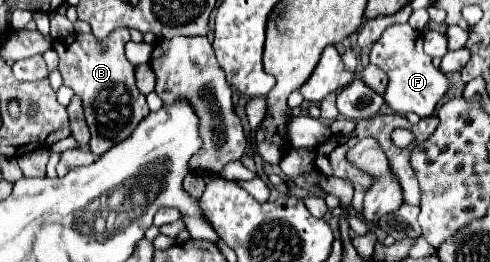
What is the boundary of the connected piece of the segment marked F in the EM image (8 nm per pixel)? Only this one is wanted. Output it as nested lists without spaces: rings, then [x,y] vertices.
[[[408,23],[404,25],[390,25],[378,43],[374,43],[370,51],[370,63],[380,67],[390,83],[384,93],[384,99],[390,109],[394,109],[400,115],[416,113],[422,119],[430,117],[436,109],[436,105],[442,101],[442,97],[450,89],[448,77],[432,65],[432,59],[422,51],[422,33],[412,29]]]

